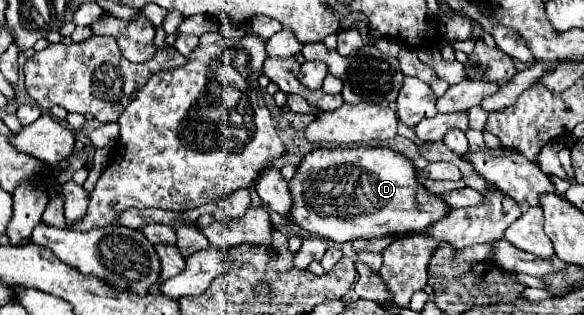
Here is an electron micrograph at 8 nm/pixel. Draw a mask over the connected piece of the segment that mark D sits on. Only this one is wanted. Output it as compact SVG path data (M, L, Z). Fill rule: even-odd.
M315 148L297 166L289 182L293 208L289 220L299 228L343 244L357 238L381 238L405 232L419 232L433 226L449 212L449 206L437 196L427 192L415 176L413 162L391 148Z

